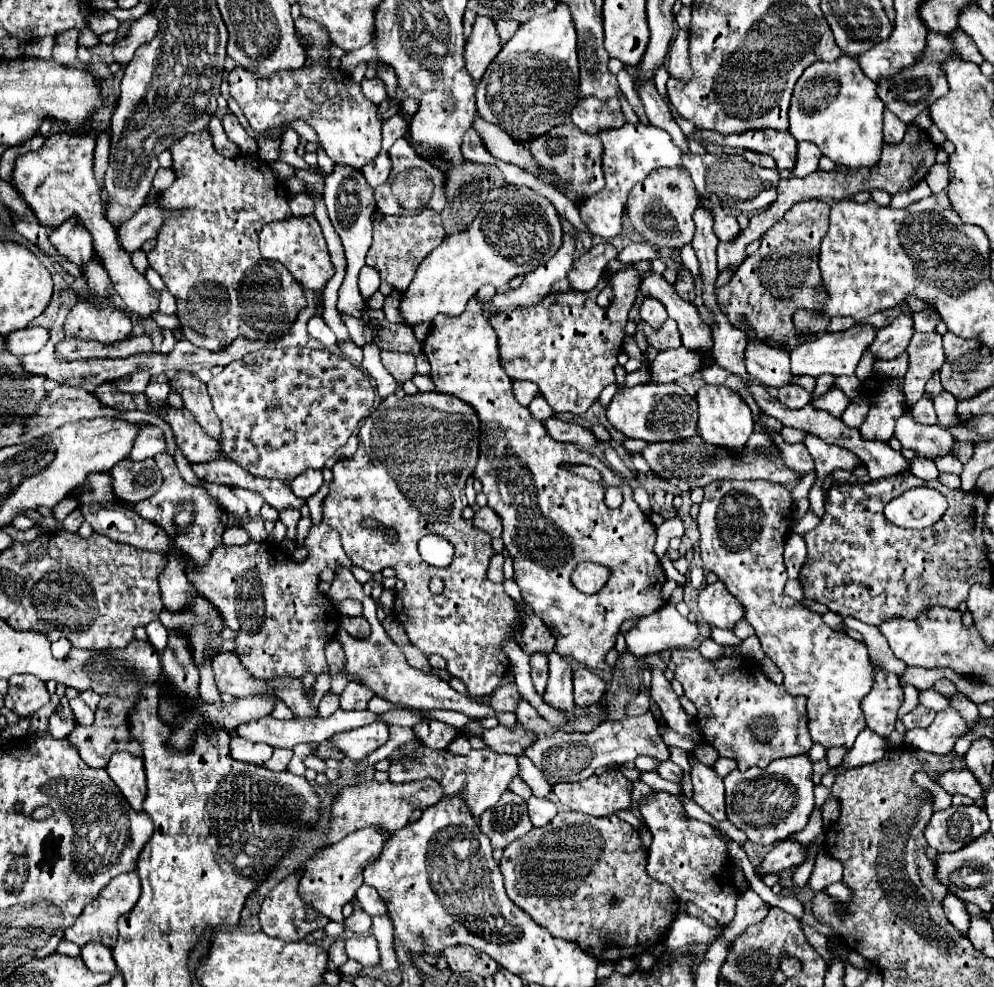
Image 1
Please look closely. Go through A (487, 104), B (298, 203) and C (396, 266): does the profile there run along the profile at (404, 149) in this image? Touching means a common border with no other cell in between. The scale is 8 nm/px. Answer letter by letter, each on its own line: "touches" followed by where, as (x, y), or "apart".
A: apart
B: apart
C: touches (430, 209)

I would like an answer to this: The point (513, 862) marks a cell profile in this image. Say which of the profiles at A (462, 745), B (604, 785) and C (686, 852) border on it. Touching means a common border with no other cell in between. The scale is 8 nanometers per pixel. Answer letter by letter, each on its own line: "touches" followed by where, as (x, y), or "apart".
A: apart
B: touches (588, 814)
C: touches (658, 880)

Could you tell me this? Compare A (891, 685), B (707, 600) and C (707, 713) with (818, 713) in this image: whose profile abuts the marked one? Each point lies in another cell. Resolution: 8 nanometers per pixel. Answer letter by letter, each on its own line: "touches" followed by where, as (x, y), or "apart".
A: touches (864, 697)
B: touches (733, 595)
C: touches (806, 710)

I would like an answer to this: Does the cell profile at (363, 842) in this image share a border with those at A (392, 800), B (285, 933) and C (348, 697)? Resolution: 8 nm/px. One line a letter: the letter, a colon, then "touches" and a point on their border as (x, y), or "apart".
A: touches (362, 828)
B: touches (310, 902)
C: apart

